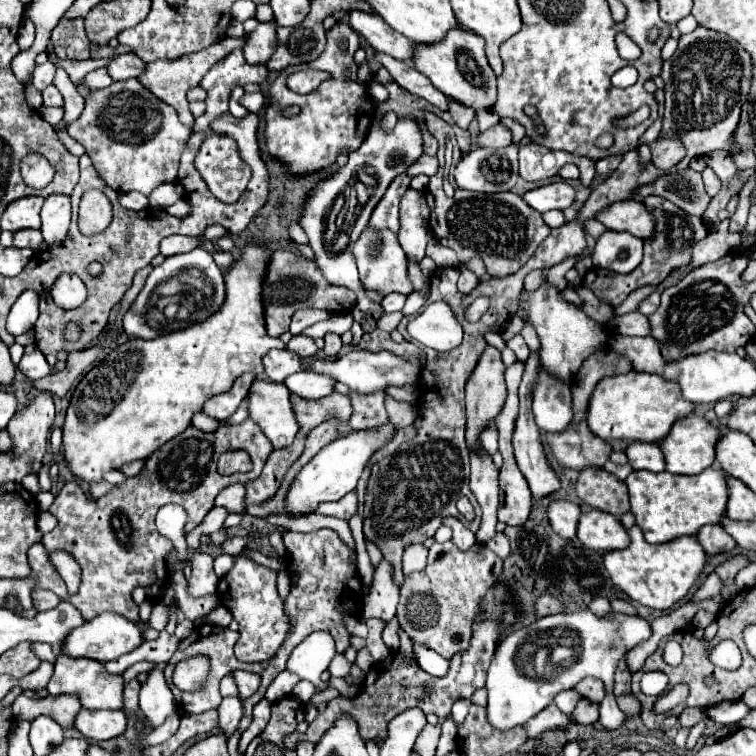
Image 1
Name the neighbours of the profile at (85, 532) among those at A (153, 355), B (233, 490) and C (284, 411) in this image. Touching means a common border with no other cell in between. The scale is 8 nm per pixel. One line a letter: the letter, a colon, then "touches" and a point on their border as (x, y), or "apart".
A: touches (168, 441)
B: touches (228, 485)
C: touches (262, 431)

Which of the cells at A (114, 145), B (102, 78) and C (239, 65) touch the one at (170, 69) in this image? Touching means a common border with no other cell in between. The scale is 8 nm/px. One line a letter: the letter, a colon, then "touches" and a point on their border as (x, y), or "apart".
A: touches (165, 103)
B: apart
C: touches (218, 61)

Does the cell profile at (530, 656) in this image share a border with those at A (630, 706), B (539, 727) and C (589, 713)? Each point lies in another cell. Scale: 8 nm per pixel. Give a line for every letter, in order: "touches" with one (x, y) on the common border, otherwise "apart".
A: touches (619, 708)
B: touches (538, 713)
C: touches (598, 711)

